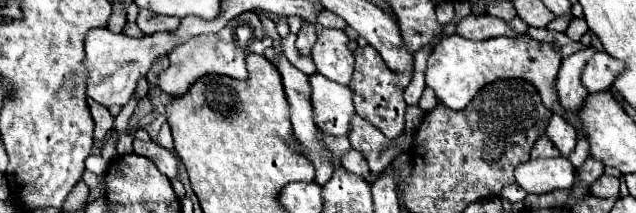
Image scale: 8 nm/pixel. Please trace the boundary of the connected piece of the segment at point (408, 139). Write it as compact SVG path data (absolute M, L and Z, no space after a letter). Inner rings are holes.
M354 116L352 120L352 132L348 134L348 140L352 144L354 150L358 150L368 166L372 174L382 174L386 170L386 166L392 162L394 152L402 152L408 150L412 144L412 134L402 132L400 138L396 140L388 140L376 126L372 126L370 122L366 122L360 116Z

